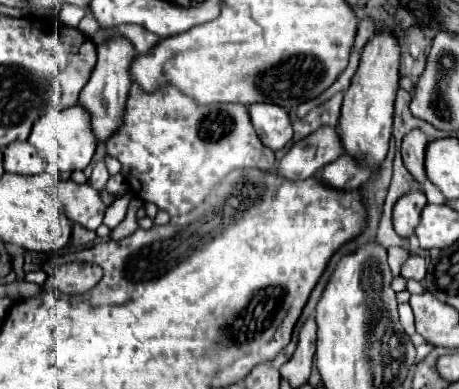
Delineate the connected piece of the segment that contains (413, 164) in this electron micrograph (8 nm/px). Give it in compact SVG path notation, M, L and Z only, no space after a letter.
M412 130L404 136L402 140L402 160L408 172L418 180L426 182L426 172L424 172L424 152L426 152L428 138L420 130Z

